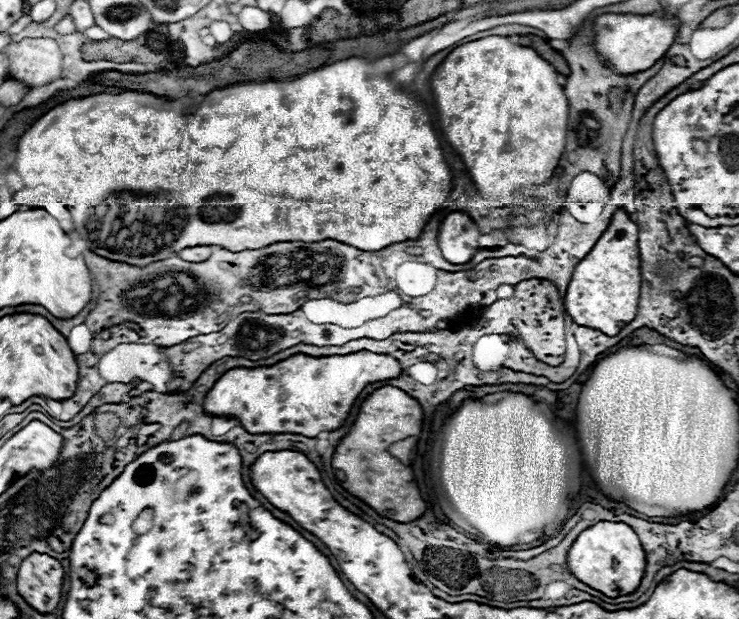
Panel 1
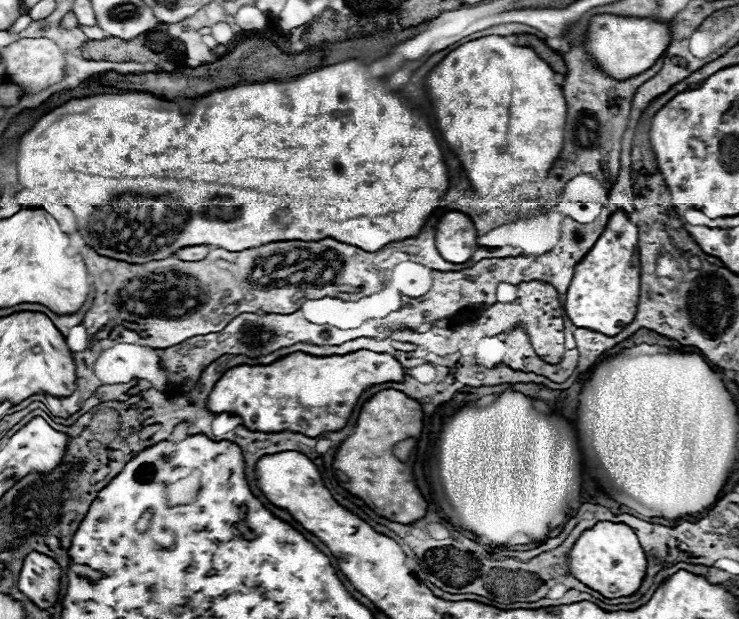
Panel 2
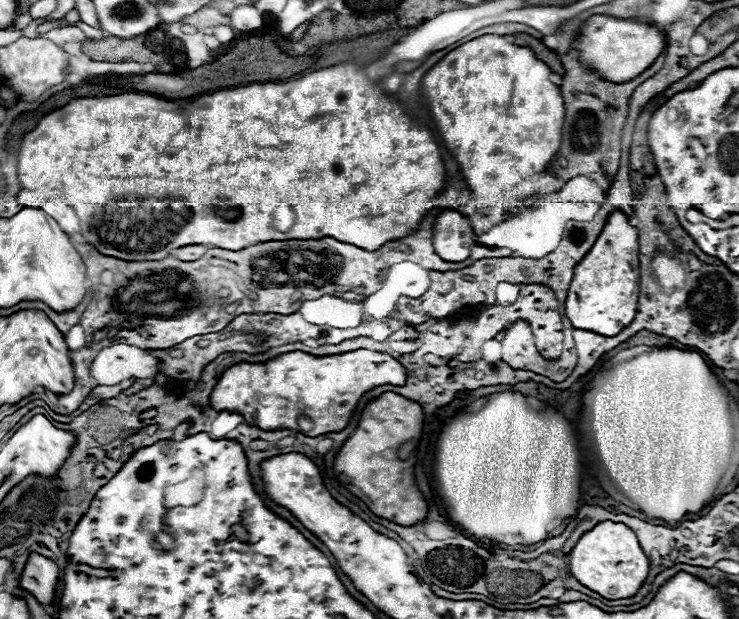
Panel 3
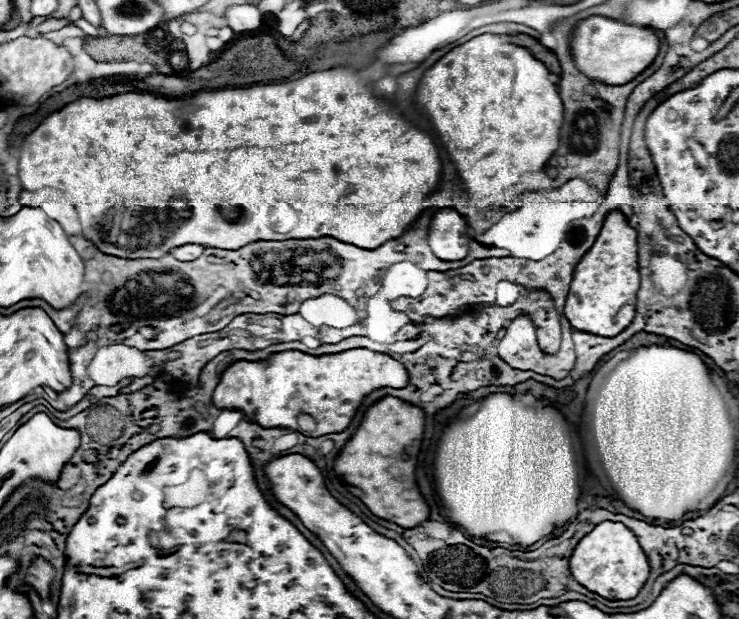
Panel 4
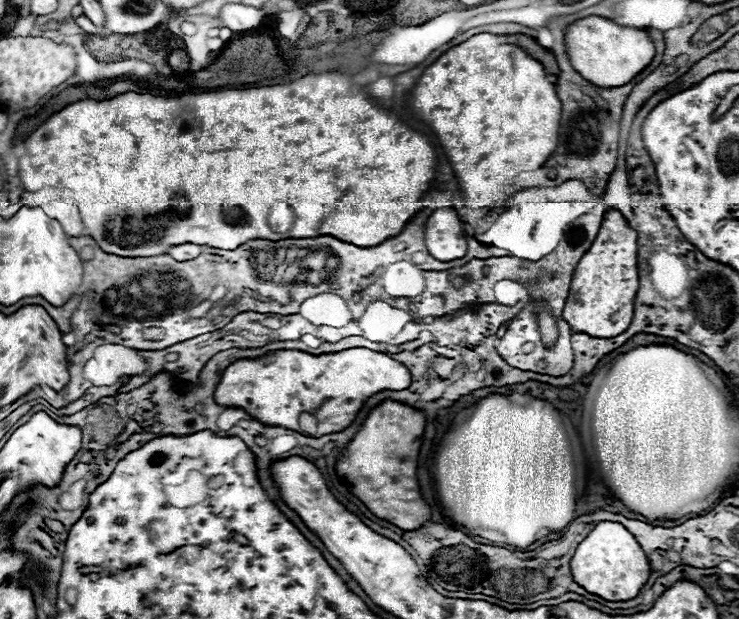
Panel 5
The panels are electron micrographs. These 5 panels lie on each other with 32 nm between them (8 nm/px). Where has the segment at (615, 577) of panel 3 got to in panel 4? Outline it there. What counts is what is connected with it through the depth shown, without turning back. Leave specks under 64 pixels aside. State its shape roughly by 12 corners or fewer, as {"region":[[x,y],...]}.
{"region":[[596,524],[568,564],[608,600],[634,598],[650,572],[634,532]]}

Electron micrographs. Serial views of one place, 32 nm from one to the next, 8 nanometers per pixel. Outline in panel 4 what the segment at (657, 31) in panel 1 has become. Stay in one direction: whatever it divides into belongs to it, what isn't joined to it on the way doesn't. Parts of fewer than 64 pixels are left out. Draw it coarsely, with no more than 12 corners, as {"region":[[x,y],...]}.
{"region":[[590,16],[574,28],[578,68],[626,84],[654,62],[648,26]]}

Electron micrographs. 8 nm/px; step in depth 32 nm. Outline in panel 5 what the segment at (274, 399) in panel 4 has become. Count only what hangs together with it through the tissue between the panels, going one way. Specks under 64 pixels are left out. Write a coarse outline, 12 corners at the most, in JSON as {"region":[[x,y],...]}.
{"region":[[368,348],[230,364],[214,400],[264,426],[348,428],[404,364]]}

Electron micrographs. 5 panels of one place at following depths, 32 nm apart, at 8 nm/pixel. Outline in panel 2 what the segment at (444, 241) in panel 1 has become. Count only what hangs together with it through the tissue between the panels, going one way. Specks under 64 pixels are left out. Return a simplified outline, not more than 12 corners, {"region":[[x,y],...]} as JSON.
{"region":[[462,212],[436,226],[436,248],[452,264],[472,258],[478,232]]}

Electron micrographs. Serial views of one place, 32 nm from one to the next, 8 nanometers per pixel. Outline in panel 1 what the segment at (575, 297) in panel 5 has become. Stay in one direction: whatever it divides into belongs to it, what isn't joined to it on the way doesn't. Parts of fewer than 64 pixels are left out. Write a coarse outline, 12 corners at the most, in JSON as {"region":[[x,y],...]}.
{"region":[[618,210],[574,268],[578,326],[616,336],[640,296],[638,224]]}

